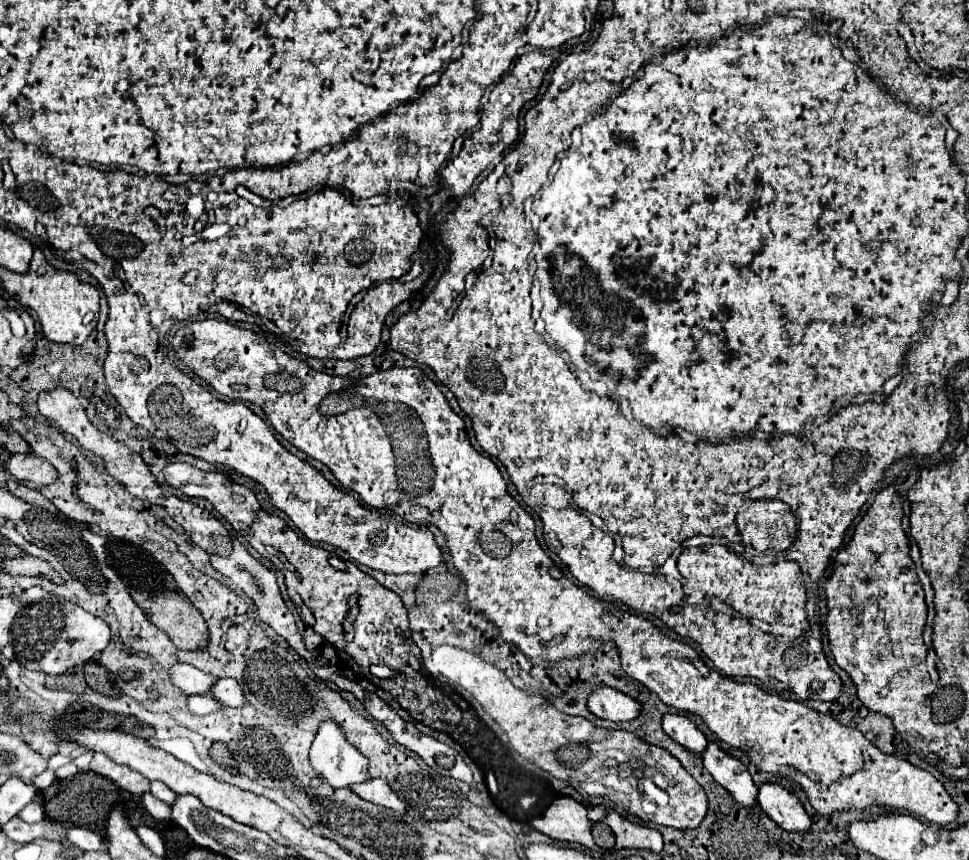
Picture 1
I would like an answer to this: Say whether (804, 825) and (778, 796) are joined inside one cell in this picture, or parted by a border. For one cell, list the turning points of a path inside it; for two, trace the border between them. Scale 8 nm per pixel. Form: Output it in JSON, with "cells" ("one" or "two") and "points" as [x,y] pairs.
{"cells":"one","points":[[788,810]]}

